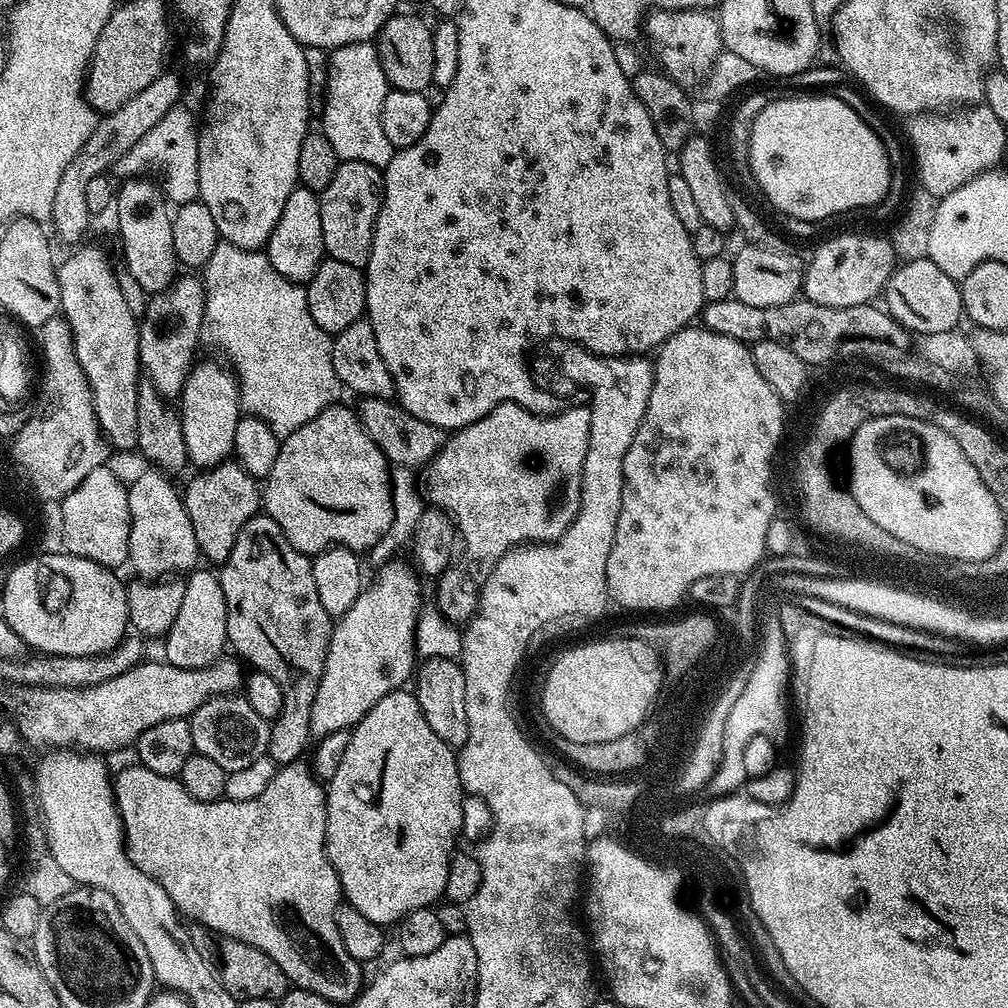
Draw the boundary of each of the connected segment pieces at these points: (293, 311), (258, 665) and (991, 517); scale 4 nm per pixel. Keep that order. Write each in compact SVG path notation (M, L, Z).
M221 240L218 246L214 246L214 254L210 254L210 262L204 264L202 279L204 282L204 313L200 326L200 338L205 345L209 344L210 347L217 348L221 352L219 355L235 372L236 382L240 386L240 406L247 415L262 418L262 422L266 422L270 426L270 430L274 430L276 436L283 438L294 434L294 430L298 430L298 426L306 426L306 422L318 418L318 414L322 414L322 410L326 410L341 399L342 385L332 361L333 337L329 333L323 332L318 326L318 322L314 322L308 309L307 291L301 285L295 284L293 280L282 278L282 274L278 274L278 270L274 270L267 251L234 246L228 240Z
M257 514L250 518L250 522L246 522L246 526L242 526L242 534L238 534L238 542L234 542L234 550L230 550L230 558L219 569L218 575L222 594L226 598L226 630L230 648L237 652L233 653L241 661L249 660L253 669L270 674L270 678L282 686L282 714L271 721L266 754L277 766L297 763L303 757L300 755L309 751L308 740L313 737L310 706L314 706L314 694L318 694L318 682L322 682L326 650L330 646L334 623L334 618L322 610L322 602L318 602L312 560L290 546L278 522L274 522L267 514Z
M890 414L882 418L870 418L858 426L846 445L848 451L847 487L852 497L866 510L866 515L886 534L902 538L931 557L948 560L988 560L999 553L1006 543L1004 524L1006 518L994 498L994 494L982 482L978 470L970 466L970 458L962 454L962 446L938 426L918 418L906 418L902 414Z

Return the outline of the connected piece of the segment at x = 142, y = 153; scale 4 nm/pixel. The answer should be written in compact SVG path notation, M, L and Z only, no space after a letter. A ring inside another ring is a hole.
M179 103L170 110L166 110L165 116L147 134L142 134L142 138L138 138L138 142L134 142L131 150L114 162L109 168L109 175L115 181L123 182L147 173L144 172L147 168L154 168L160 172L161 177L159 176L159 179L166 185L166 192L169 197L199 197L198 142L200 141L200 134L198 120L196 124L191 110L184 107L183 103ZM166 183L168 183L168 188Z

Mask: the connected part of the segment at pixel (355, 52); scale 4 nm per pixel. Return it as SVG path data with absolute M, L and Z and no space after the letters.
M365 42L331 49L329 56L332 57L328 60L328 89L324 92L323 134L330 138L330 146L334 146L341 161L366 162L382 170L390 162L394 150L382 130L382 102L386 102L390 85L380 65L380 53L377 52L375 43Z

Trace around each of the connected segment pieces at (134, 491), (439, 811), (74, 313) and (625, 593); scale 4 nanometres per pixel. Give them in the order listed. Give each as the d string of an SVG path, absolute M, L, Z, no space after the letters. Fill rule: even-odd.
M152 466L145 469L133 484L127 485L130 506L128 564L137 577L146 580L187 574L197 567L196 560L201 559L201 554L194 538L194 526L190 526L190 514L186 514L183 495L178 488L176 492L165 473Z
M401 690L386 694L379 702L369 710L364 717L351 729L349 746L342 757L332 780L326 784L326 834L324 843L328 849L328 860L334 866L334 870L340 879L340 890L343 899L360 914L366 914L372 922L381 926L399 925L400 921L414 910L433 907L443 897L446 886L446 874L457 851L457 838L461 835L463 826L463 800L465 798L464 785L460 782L460 766L457 753L454 748L438 738L434 730L430 730L430 722L422 714L415 695L411 691Z
M87 244L77 247L73 251L77 252L65 264L59 265L56 277L60 283L60 312L68 321L70 330L74 334L74 350L88 379L94 402L94 414L98 418L98 426L104 431L104 439L113 449L130 448L132 450L136 448L138 442L138 386L142 379L142 365L138 350L140 325L138 319L126 306L125 299L122 298L113 261L102 249Z
M689 326L678 330L665 344L660 345L654 356L652 370L652 389L646 406L646 414L642 418L642 426L634 434L634 442L630 442L630 450L626 450L626 458L622 466L624 489L622 490L622 510L618 514L614 542L610 550L610 558L606 558L606 582L608 595L624 608L633 608L636 614L653 614L663 608L672 608L680 599L688 596L690 586L698 582L698 578L706 578L706 574L734 574L743 577L765 559L766 530L770 530L770 522L777 519L776 496L772 493L772 455L784 436L783 400L770 390L766 378L758 374L758 366L754 366L752 349L741 340L726 338L726 334L712 332L703 326Z

